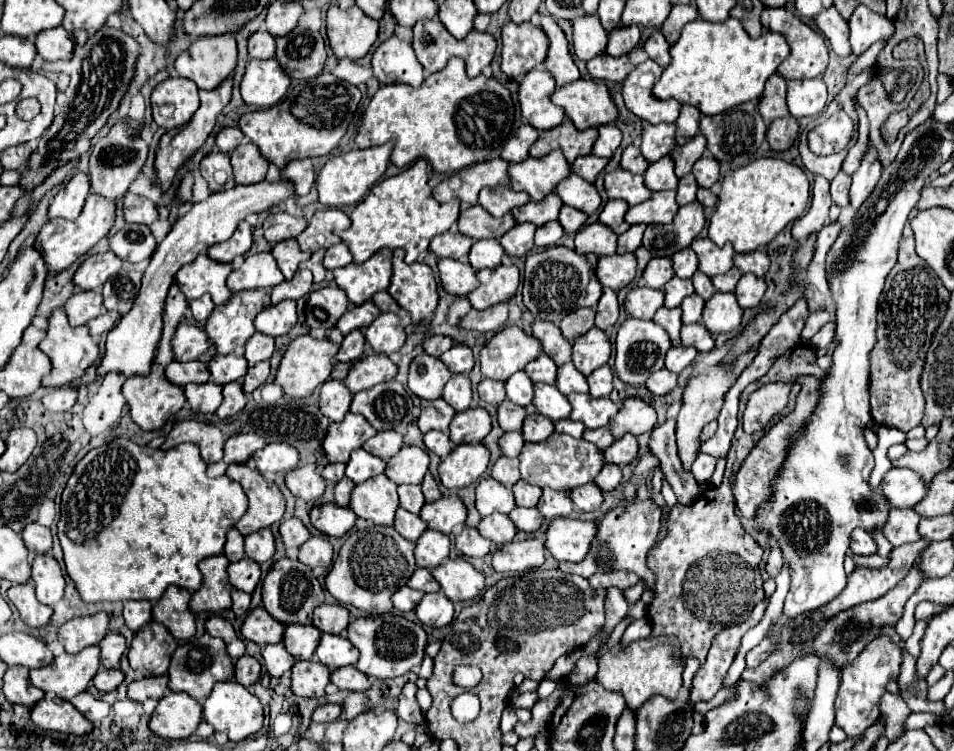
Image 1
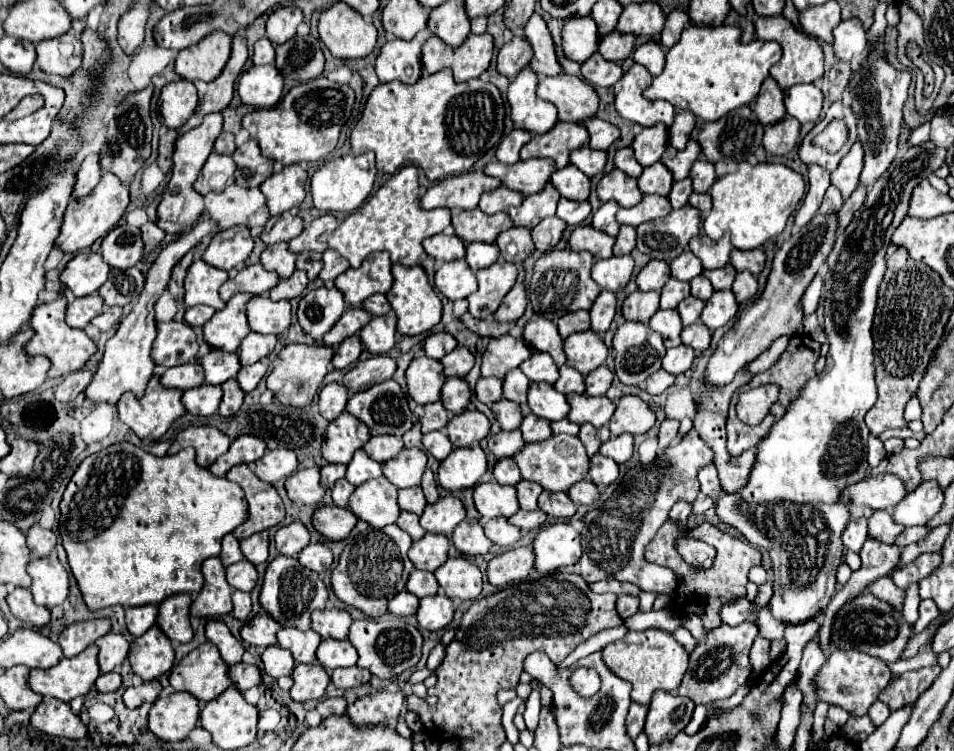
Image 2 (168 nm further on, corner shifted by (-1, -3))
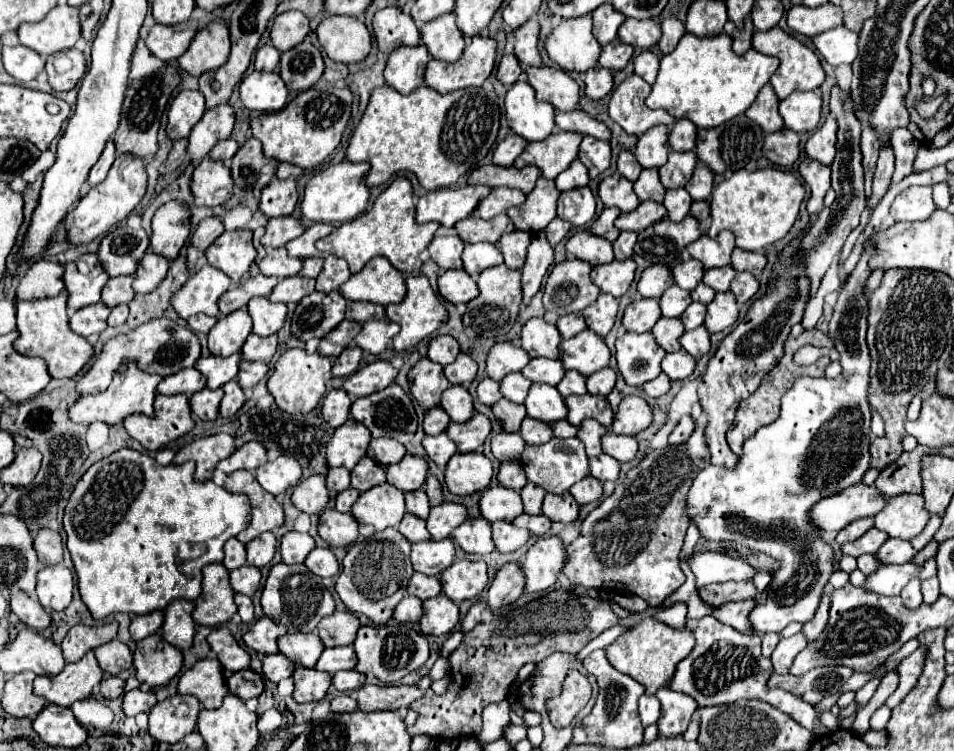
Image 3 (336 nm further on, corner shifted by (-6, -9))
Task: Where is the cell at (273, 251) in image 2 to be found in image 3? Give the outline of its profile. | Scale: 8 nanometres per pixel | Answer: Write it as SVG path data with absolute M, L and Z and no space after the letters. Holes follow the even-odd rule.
M285 247L279 249L271 249L269 255L259 263L259 269L263 275L275 275L279 279L297 275L301 271L303 261L301 259L293 259L287 255Z

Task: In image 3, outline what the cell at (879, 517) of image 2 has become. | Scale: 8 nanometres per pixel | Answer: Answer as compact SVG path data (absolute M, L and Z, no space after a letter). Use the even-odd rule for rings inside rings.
M877 527L869 529L863 537L859 537L859 541L853 541L853 543L847 543L841 547L841 551L845 555L853 555L853 557L859 557L863 553L877 553L879 547L889 539L889 535L885 531L879 531Z

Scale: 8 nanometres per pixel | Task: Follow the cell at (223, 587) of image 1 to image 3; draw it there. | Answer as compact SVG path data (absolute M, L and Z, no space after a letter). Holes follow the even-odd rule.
M211 563L203 567L203 593L195 601L193 619L199 625L215 627L227 623L237 605L233 603L235 591L229 585L229 571L223 563Z

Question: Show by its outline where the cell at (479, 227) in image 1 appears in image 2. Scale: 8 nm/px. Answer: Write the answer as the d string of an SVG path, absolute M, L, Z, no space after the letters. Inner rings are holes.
M480 209L462 211L452 215L452 227L462 241L484 241L496 243L496 237L512 227L512 219L508 213L486 215Z

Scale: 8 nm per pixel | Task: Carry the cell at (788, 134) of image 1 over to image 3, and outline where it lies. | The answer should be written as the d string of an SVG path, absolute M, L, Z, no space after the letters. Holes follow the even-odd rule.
M787 127L767 135L763 143L763 155L775 165L793 165L799 157L799 135Z

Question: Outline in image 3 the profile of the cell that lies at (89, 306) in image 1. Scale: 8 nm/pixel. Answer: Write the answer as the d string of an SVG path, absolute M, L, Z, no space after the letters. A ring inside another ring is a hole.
M99 301L95 305L75 311L69 319L69 325L77 335L89 337L93 333L101 333L107 329L107 317L109 317L109 307Z

